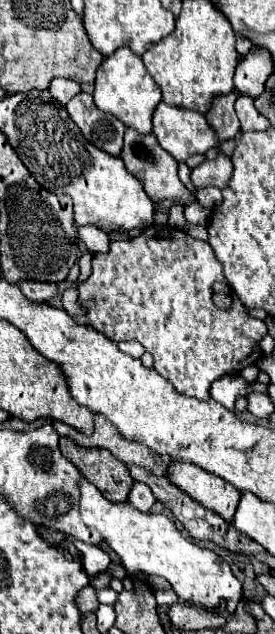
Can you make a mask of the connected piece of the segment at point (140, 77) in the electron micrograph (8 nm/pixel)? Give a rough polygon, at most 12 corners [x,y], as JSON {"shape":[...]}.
{"shape":[[121,47],[99,65],[101,111],[151,133],[161,89]]}

